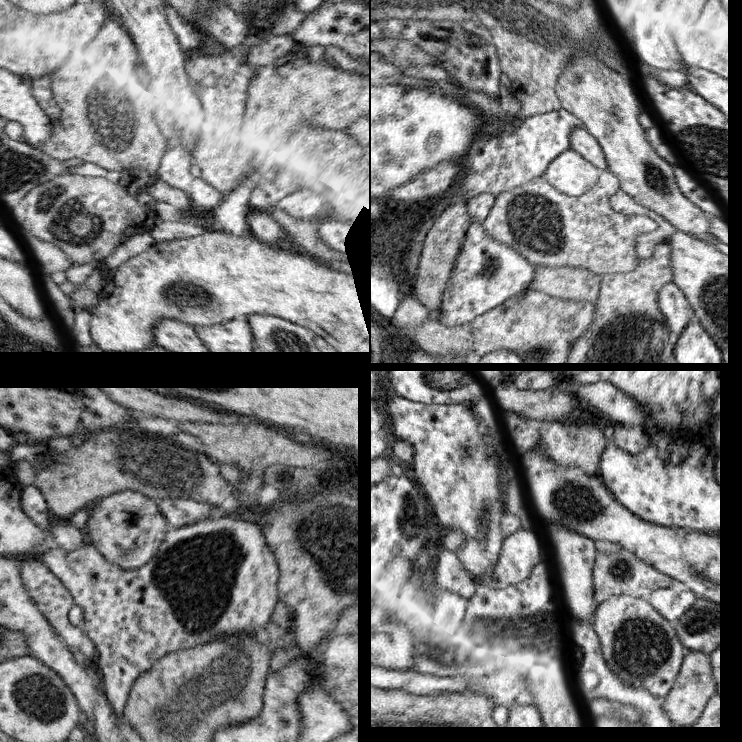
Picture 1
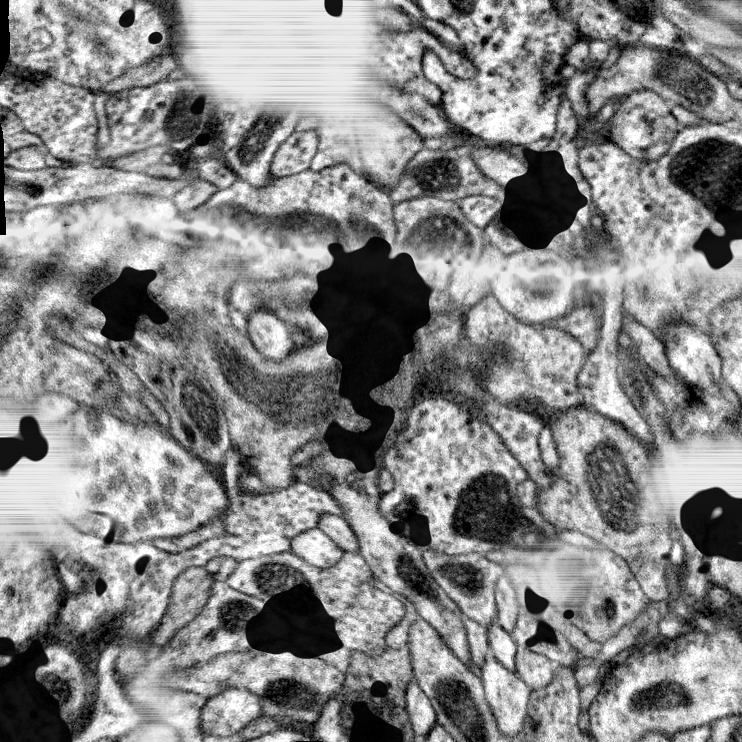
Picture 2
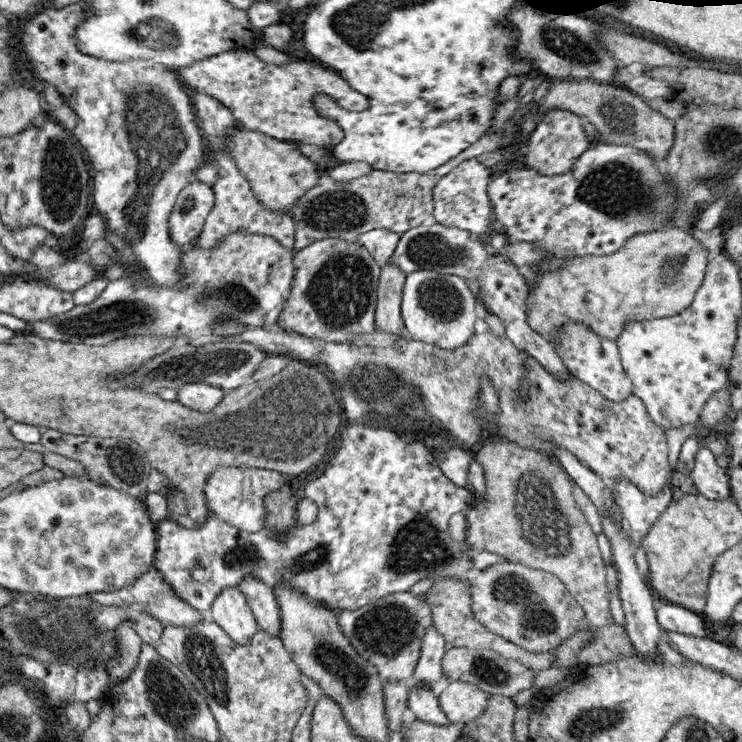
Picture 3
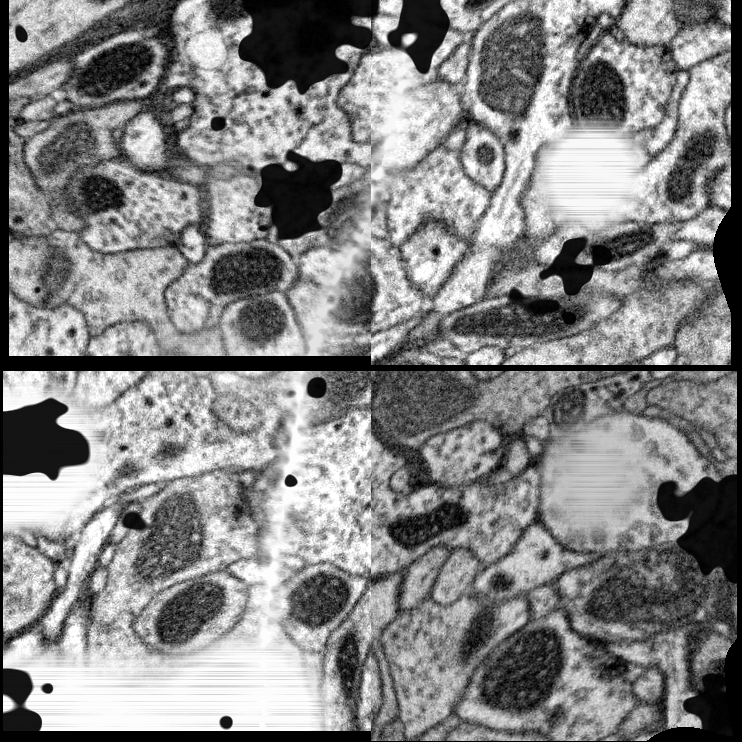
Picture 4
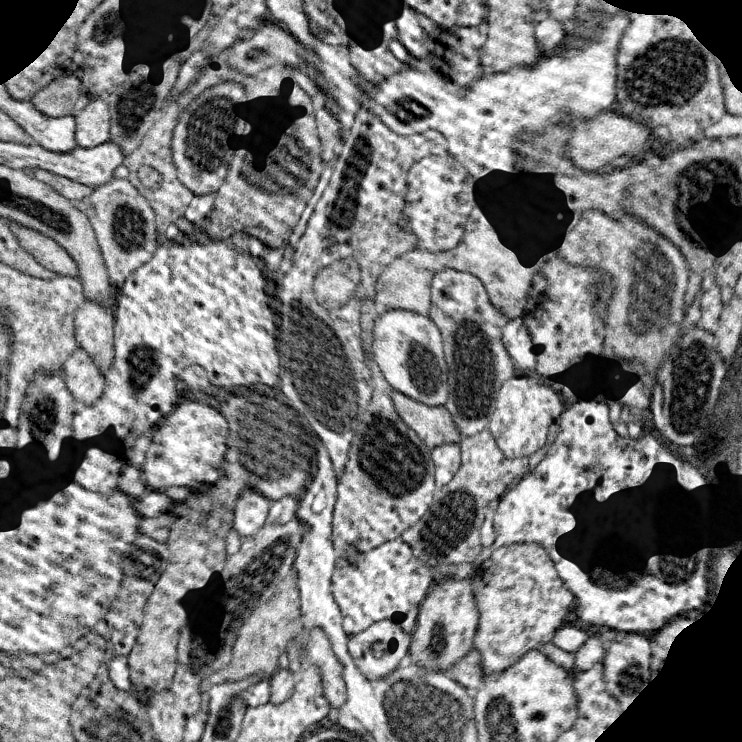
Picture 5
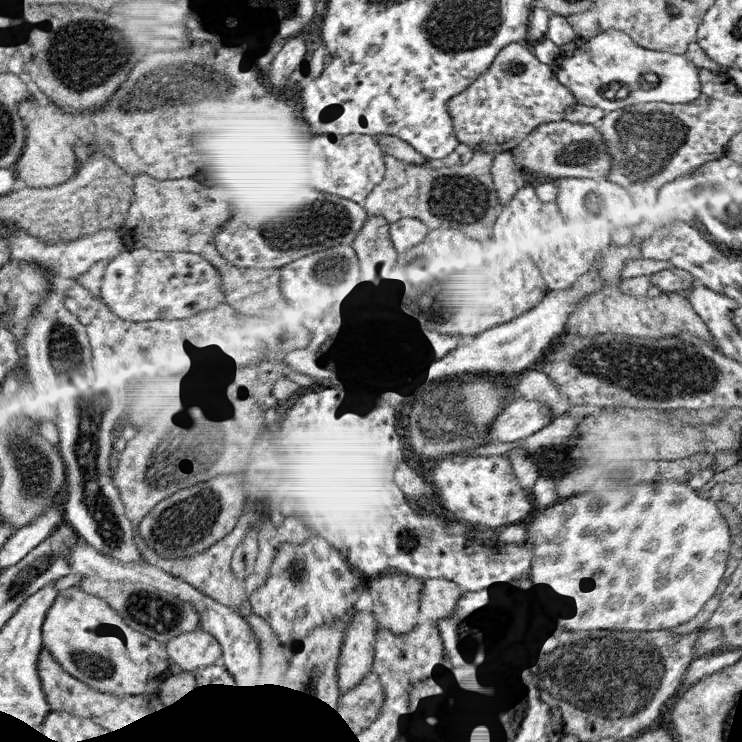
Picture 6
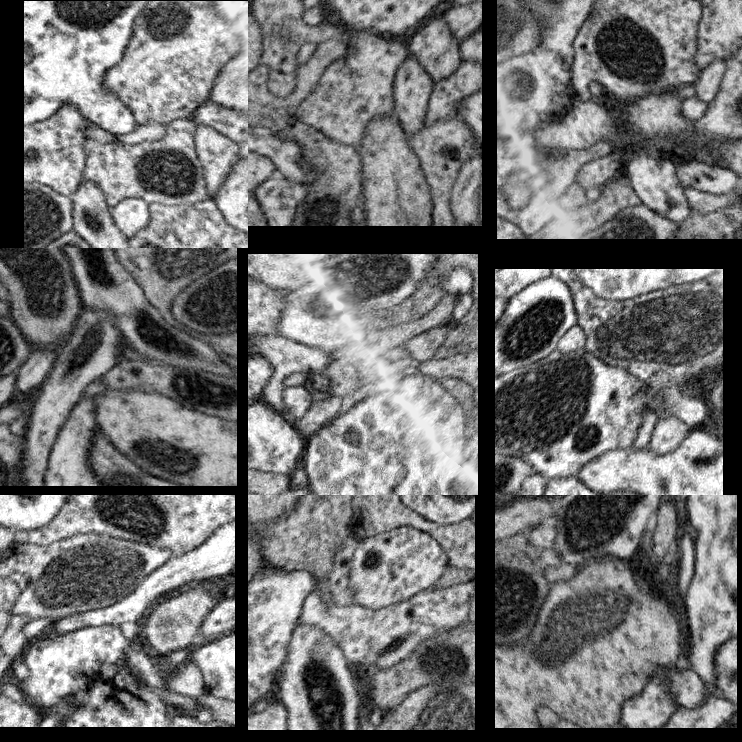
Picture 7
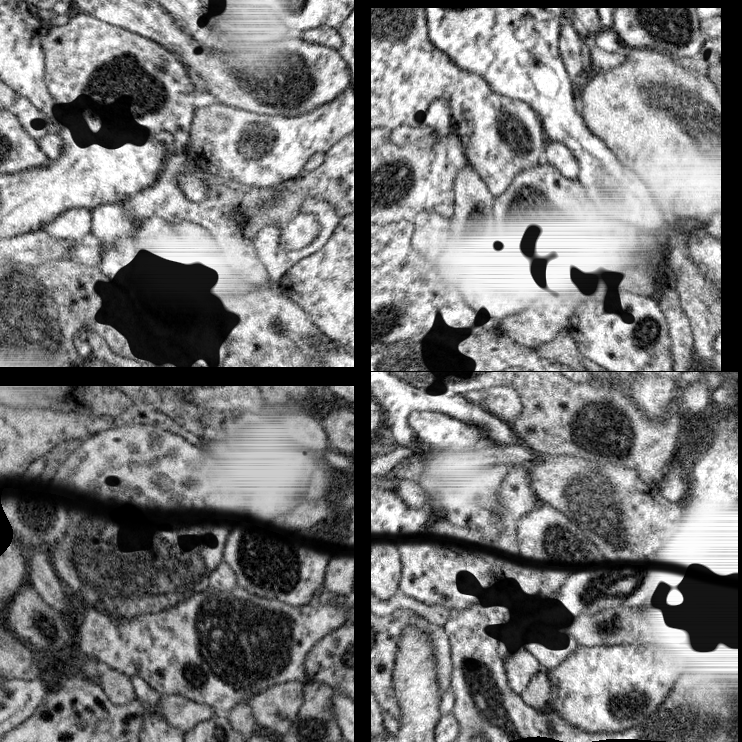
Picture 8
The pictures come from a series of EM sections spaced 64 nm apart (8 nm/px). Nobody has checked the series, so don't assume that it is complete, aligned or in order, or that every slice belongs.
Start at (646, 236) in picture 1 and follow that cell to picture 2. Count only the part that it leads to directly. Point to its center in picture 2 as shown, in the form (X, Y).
(396, 637)

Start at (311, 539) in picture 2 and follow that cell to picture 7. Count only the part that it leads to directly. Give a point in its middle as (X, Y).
(464, 20)

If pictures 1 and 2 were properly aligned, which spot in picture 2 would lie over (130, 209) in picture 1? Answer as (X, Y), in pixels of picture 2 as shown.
(636, 598)

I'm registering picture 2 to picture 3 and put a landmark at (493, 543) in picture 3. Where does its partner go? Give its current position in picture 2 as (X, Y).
(562, 517)

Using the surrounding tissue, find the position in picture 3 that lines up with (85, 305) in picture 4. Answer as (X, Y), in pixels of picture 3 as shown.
(616, 306)

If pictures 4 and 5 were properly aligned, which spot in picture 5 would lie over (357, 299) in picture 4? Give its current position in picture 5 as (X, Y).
(386, 454)

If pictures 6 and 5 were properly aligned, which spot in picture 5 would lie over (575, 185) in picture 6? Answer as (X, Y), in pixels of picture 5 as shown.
(406, 639)

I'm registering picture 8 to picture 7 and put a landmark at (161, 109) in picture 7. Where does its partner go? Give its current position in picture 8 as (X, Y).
(394, 107)

